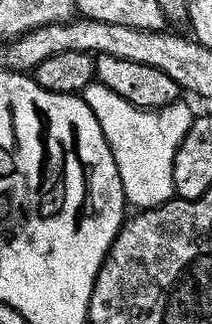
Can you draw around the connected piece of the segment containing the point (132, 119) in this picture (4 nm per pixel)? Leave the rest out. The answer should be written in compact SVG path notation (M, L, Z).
M96 80L87 84L80 96L86 101L88 108L92 108L104 132L104 140L108 148L112 148L127 203L134 208L149 208L175 197L172 164L176 148L180 148L180 140L184 140L196 117L195 111L190 111L182 100L159 110L141 110L138 106L128 104L128 100L116 96L116 92Z

